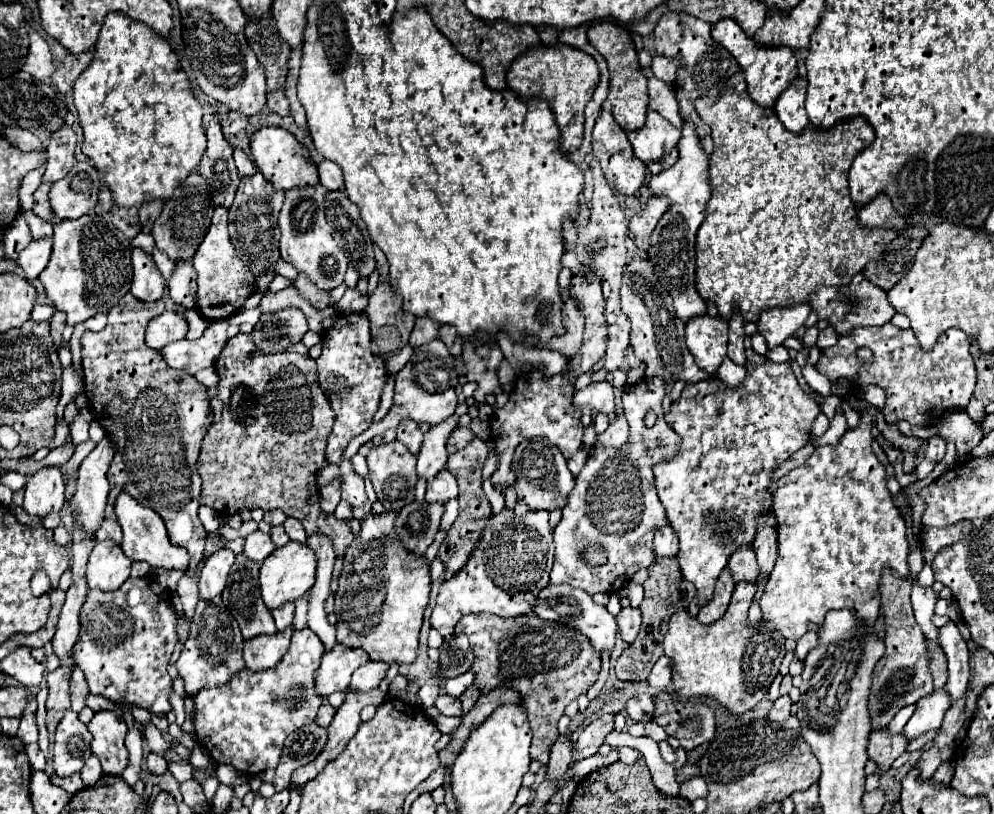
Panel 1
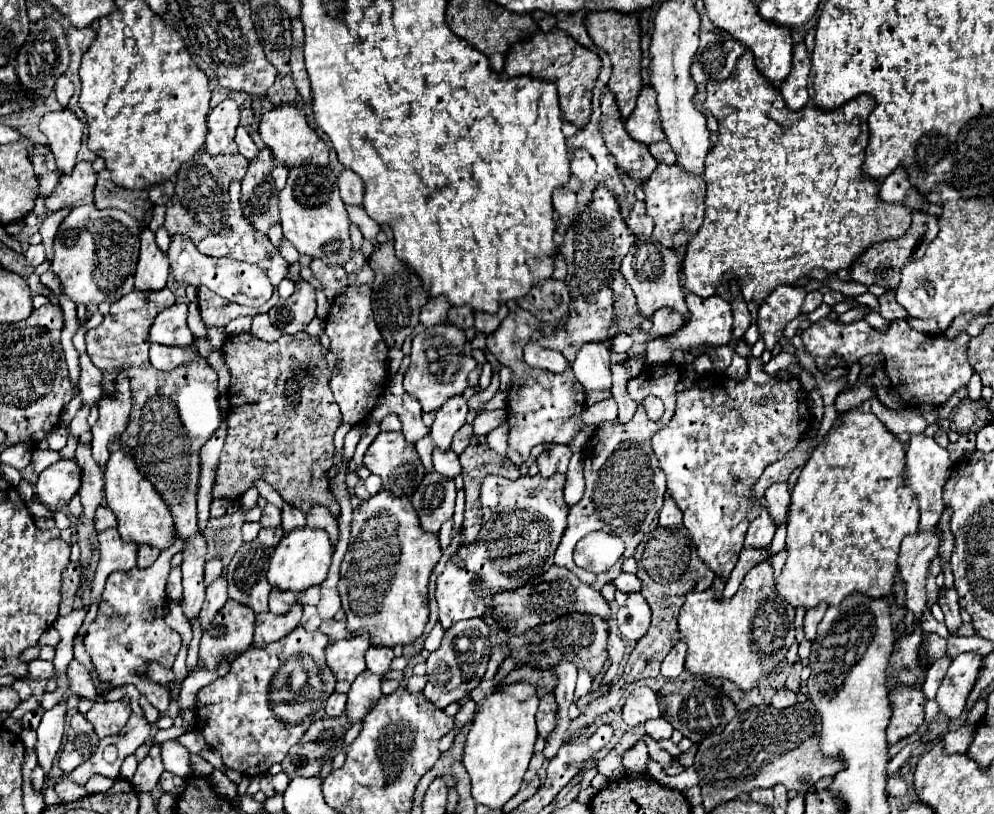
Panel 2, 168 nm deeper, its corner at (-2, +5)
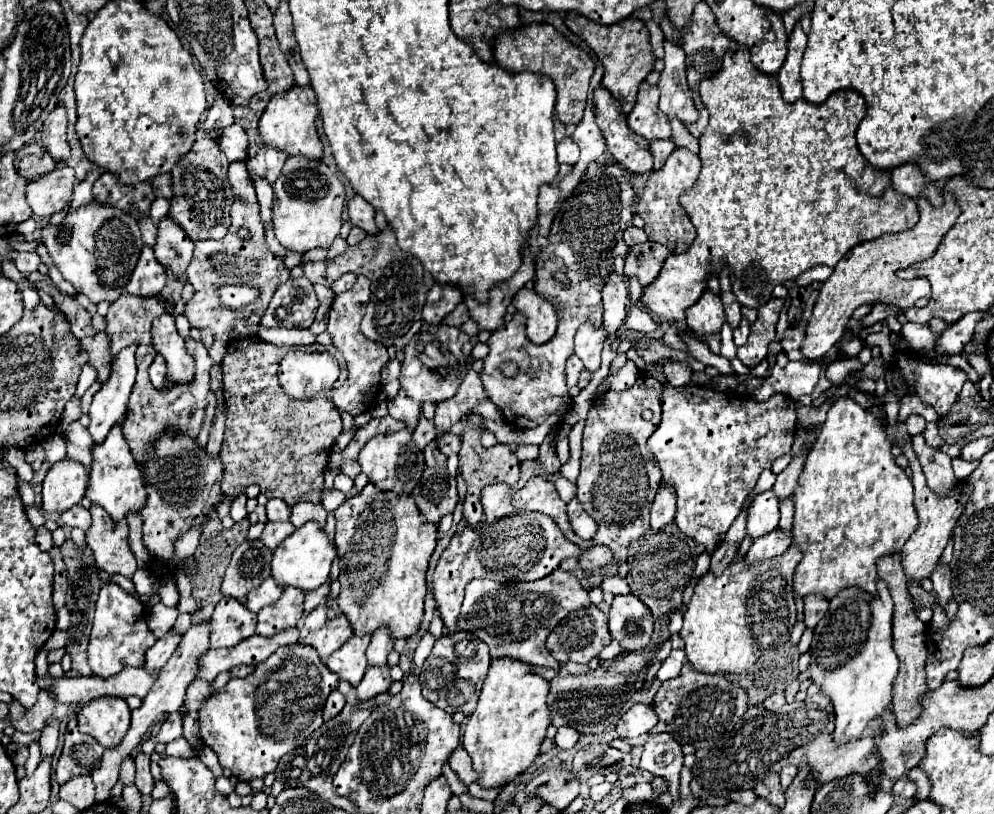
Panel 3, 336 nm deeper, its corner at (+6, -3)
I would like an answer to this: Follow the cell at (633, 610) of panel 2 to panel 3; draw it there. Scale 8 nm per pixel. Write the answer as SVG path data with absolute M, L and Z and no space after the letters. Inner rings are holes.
M634 594L628 596L614 596L608 614L608 626L612 638L626 650L642 650L652 636L652 614L648 606L638 600Z

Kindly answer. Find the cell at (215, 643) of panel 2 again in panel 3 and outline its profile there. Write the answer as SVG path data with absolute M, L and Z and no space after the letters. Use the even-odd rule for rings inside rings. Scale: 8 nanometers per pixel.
M226 596L216 604L212 620L210 620L210 644L212 648L228 648L228 646L236 646L240 640L246 640L248 636L252 636L256 630L256 614L250 612L244 604L240 604L238 600L228 600Z

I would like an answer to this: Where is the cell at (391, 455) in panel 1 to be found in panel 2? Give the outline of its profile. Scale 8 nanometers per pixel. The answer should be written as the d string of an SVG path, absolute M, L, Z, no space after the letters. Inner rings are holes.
M380 432L364 456L364 466L372 474L380 476L384 480L384 490L394 496L410 498L412 492L416 492L416 488L420 486L420 480L424 478L424 466L418 458L418 452L416 452L414 444L408 444L404 440L402 432ZM398 472L402 472L402 474L398 474Z

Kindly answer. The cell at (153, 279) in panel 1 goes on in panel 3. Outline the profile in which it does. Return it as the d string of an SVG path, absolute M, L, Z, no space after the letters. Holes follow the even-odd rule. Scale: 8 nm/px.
M144 246L140 260L126 286L126 292L134 296L156 296L164 288L164 282L166 282L164 268L154 258L152 248Z

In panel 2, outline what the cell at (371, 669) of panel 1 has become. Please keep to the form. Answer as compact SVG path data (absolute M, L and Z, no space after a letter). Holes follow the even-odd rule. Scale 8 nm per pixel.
M370 646L368 652L366 652L366 670L370 670L372 674L382 676L390 670L392 658L394 658L392 648L374 648L374 646Z

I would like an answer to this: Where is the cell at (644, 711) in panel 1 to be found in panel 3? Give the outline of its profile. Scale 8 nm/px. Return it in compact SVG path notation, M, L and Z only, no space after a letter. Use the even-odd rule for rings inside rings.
M634 704L618 722L616 732L620 738L630 740L630 738L638 738L640 734L650 732L658 722L656 712L650 706L644 704Z

